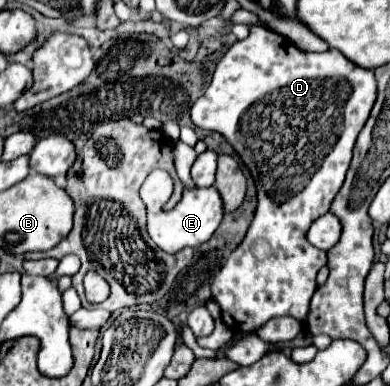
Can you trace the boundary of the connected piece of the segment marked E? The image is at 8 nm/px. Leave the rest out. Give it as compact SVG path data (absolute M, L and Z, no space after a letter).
M215 187L209 189L185 189L181 201L171 211L157 211L147 215L147 233L153 239L153 243L167 251L167 253L179 253L185 247L197 249L207 239L211 239L213 231L219 227L223 219L223 201Z

